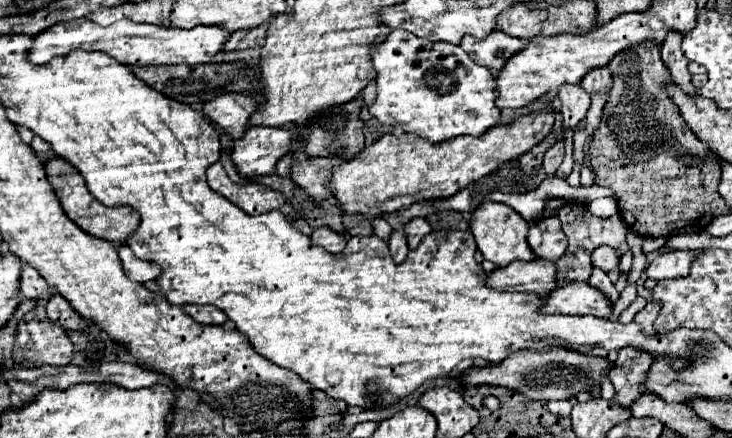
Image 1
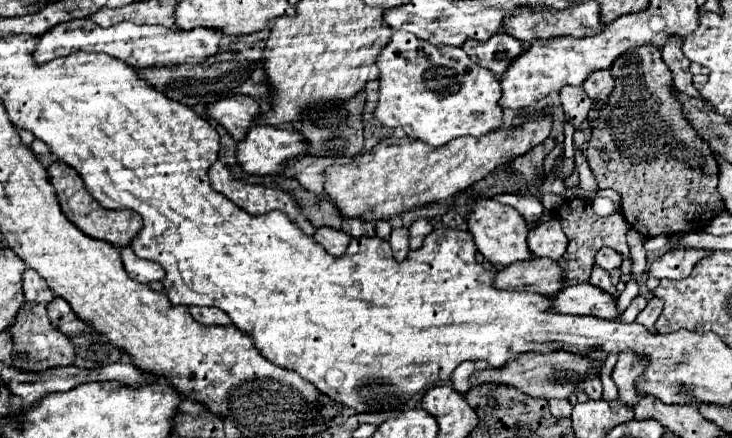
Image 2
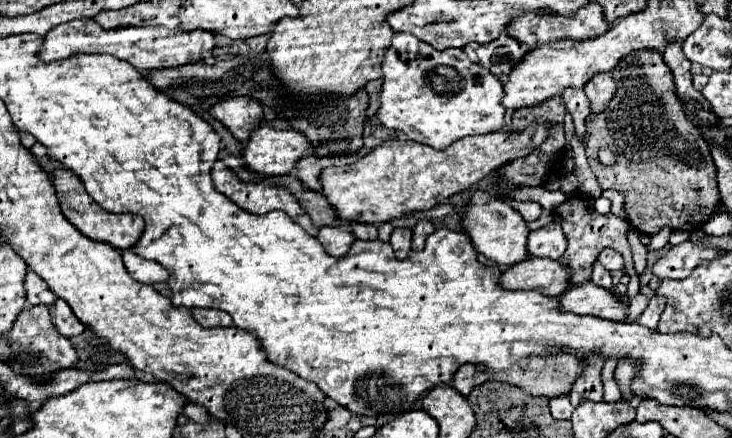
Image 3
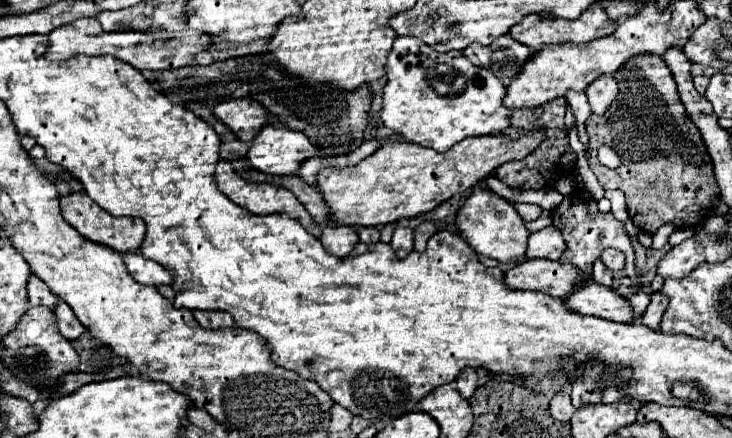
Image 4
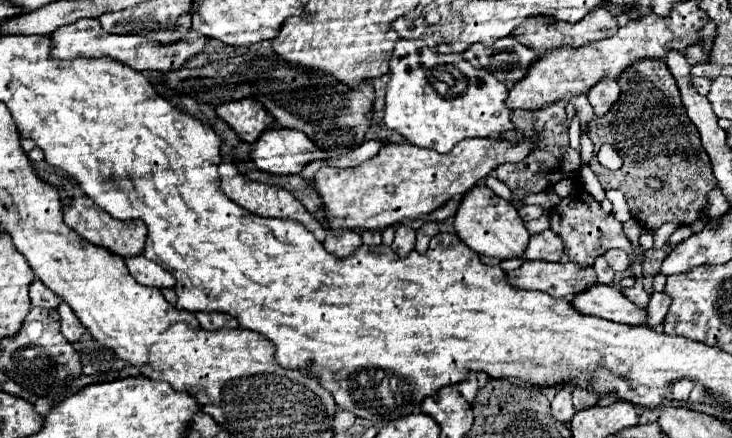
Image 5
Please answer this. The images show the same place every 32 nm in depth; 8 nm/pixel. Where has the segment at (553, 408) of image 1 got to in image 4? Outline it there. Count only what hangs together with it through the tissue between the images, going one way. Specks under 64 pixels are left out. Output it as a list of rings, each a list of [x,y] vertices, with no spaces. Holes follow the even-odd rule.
[[[570,386],[562,388],[552,400],[550,400],[550,412],[552,412],[552,418],[560,420],[560,422],[570,422],[572,414],[574,414],[574,406],[570,402]]]

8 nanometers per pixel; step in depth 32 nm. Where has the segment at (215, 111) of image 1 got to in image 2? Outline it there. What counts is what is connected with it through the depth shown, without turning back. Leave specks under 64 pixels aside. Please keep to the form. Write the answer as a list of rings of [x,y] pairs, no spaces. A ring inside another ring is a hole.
[[[228,96],[210,104],[206,112],[218,120],[234,140],[244,140],[254,126],[254,118],[260,116],[260,104],[250,96]]]

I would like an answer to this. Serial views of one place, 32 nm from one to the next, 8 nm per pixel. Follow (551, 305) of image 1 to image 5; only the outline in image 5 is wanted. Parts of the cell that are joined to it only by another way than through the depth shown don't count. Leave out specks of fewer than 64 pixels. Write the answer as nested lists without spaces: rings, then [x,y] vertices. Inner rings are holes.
[[[602,286],[590,288],[588,292],[582,292],[582,296],[574,296],[572,306],[576,306],[578,312],[590,314],[596,318],[630,324],[630,326],[646,326],[648,312],[644,308],[638,308],[634,302],[630,302],[618,286]]]

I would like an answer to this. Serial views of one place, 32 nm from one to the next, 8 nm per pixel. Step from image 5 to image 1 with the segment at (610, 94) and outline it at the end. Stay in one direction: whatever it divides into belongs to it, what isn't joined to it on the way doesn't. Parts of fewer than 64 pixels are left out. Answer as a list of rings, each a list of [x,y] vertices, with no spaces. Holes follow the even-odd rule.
[[[594,68],[592,72],[588,72],[588,76],[584,76],[582,84],[580,84],[588,94],[594,92],[608,92],[612,88],[612,76],[608,72],[608,68]]]

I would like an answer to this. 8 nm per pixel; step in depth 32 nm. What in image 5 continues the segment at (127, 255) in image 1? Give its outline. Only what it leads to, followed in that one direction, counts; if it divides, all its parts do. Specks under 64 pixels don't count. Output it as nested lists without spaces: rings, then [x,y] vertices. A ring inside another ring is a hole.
[[[144,256],[126,258],[126,266],[128,266],[130,274],[142,286],[154,286],[154,288],[174,288],[176,286],[176,280],[172,274],[168,274],[162,266],[158,266],[156,262],[152,262]]]

